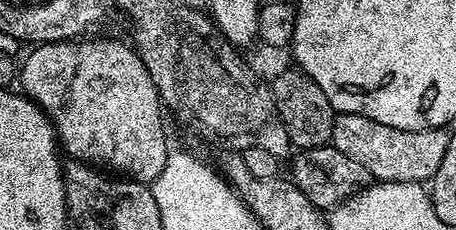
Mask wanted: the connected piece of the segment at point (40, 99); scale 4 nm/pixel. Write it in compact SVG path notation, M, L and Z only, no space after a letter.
M72 39L48 41L34 46L17 73L22 92L30 97L40 111L51 120L58 144L68 158L86 161L92 167L108 165L119 175L132 181L153 183L167 162L169 146L167 133L163 130L165 109L159 92L138 53L123 41L91 41L95 39Z

